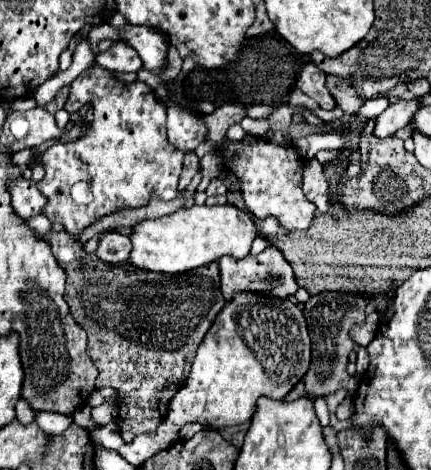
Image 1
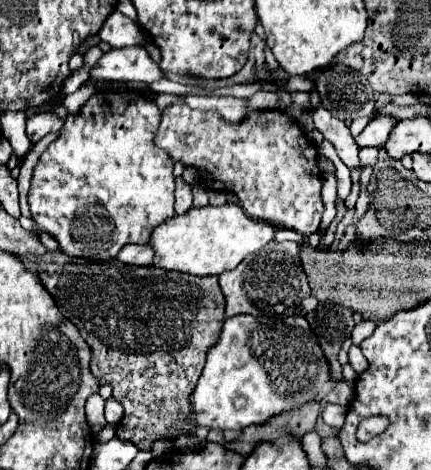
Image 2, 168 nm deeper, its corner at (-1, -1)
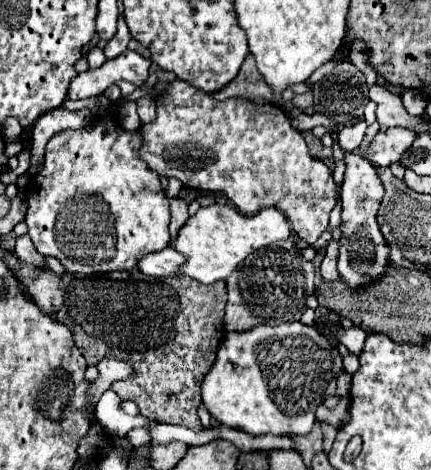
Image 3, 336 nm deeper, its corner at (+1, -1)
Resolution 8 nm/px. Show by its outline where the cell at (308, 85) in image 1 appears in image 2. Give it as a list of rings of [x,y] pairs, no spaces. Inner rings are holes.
[[[320,107],[318,111],[312,111],[314,115],[314,125],[316,129],[324,135],[324,139],[328,139],[338,157],[344,161],[344,165],[348,169],[358,169],[360,167],[360,159],[358,159],[358,145],[350,133],[350,129],[340,121],[334,119],[324,107]]]

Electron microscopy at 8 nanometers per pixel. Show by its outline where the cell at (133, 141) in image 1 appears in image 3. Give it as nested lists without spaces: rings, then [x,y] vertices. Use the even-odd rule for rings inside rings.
[[[94,119],[90,129],[56,133],[46,145],[44,165],[28,183],[28,235],[42,255],[60,259],[66,271],[92,275],[118,269],[134,269],[146,253],[170,245],[170,205],[160,185],[160,175],[140,157],[142,133],[126,131],[118,119]]]

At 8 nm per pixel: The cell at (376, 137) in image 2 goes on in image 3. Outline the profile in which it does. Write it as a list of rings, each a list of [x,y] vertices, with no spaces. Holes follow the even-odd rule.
[[[360,121],[352,127],[344,127],[340,131],[340,137],[338,137],[338,143],[344,151],[358,151],[364,135],[366,135],[366,129],[368,129],[368,123],[366,121]]]

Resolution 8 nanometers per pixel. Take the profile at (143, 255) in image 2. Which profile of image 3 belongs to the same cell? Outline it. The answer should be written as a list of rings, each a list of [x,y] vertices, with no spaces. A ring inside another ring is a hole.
[[[166,247],[156,253],[148,253],[138,261],[138,269],[150,277],[168,277],[172,273],[180,273],[178,267],[182,265],[184,257],[176,253],[172,247]]]

